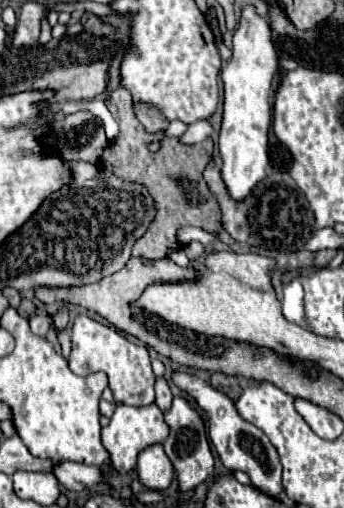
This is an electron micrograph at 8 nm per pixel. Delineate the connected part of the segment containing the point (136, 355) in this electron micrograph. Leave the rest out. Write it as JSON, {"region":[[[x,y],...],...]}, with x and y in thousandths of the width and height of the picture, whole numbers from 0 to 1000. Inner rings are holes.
{"region":[[[230,620],[212,632],[201,722],[218,738],[259,738],[276,730],[305,730],[317,738],[317,762],[340,793],[439,797],[451,789],[451,770],[445,770],[451,738],[439,726],[427,683],[381,675],[375,667],[346,659],[328,644],[270,632],[253,620]]]}

